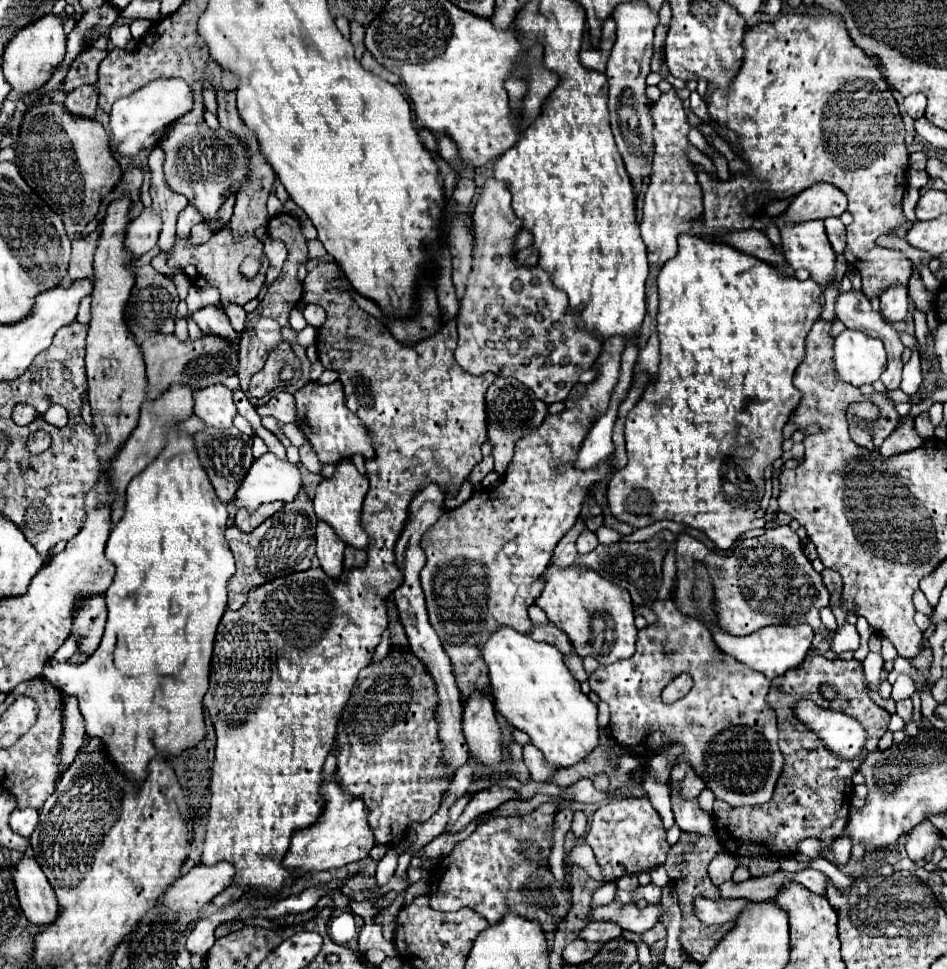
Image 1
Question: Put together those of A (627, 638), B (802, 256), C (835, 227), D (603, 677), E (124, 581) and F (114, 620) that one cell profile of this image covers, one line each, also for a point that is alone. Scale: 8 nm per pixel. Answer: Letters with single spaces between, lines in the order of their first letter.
A
B
C
D
E F

